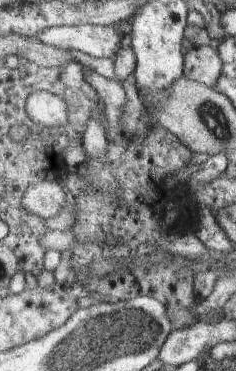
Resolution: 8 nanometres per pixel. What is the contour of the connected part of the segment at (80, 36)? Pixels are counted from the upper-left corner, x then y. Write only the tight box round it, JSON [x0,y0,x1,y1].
[38,21,122,59]

